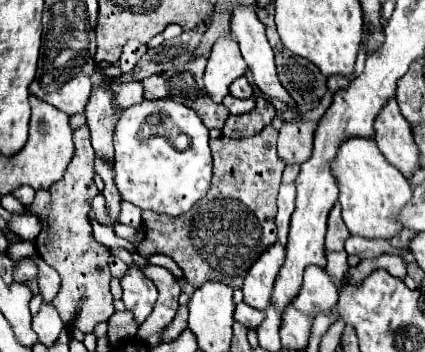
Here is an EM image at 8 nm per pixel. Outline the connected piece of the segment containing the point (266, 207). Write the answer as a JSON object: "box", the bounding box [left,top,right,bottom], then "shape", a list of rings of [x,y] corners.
{"box":[136,126,284,290],"shape":[[[266,126],[252,138],[232,140],[220,136],[210,140],[214,178],[208,194],[176,218],[142,212],[146,238],[136,252],[144,258],[152,254],[170,256],[194,288],[200,288],[210,280],[218,280],[234,290],[242,288],[248,268],[276,242],[276,196],[284,170],[284,162],[276,156],[276,136],[278,132],[272,126]]]}

